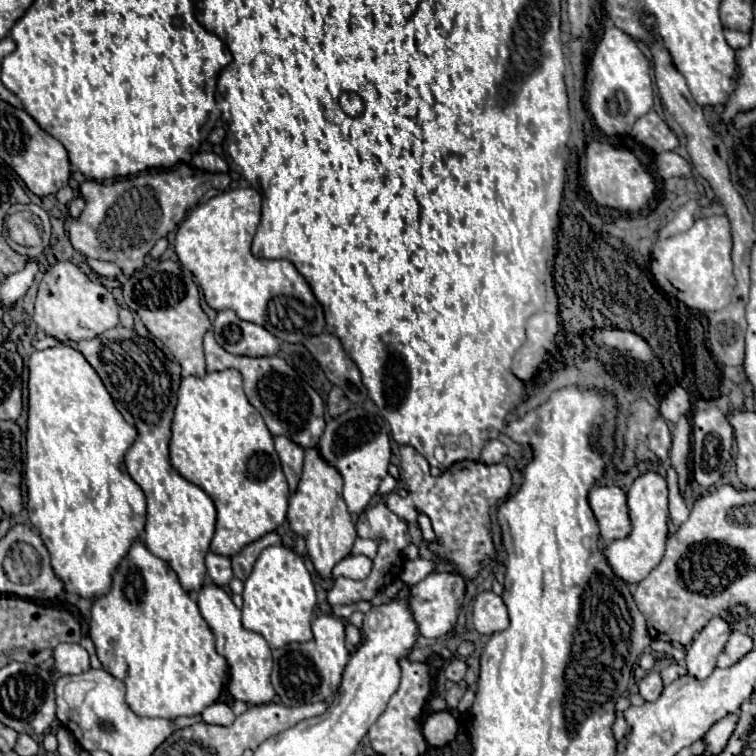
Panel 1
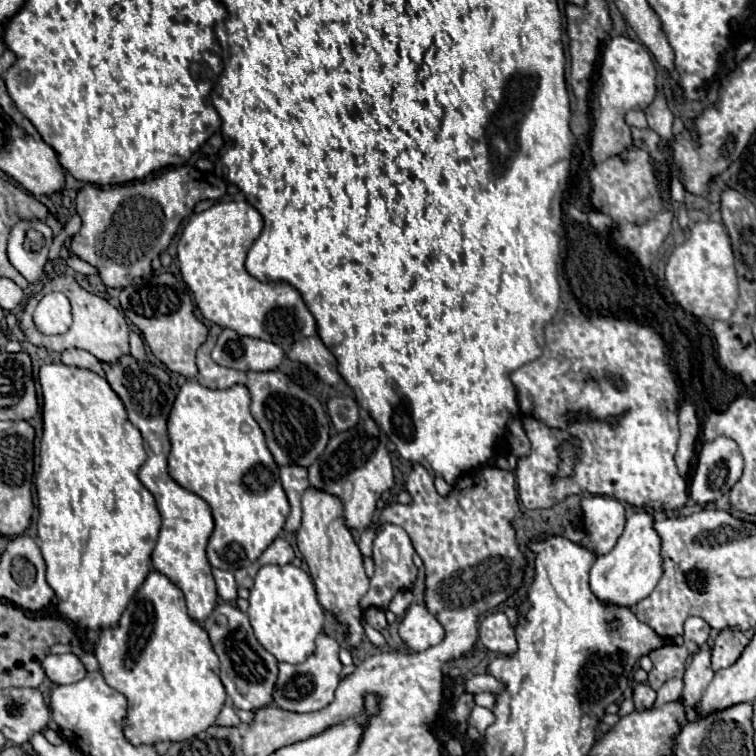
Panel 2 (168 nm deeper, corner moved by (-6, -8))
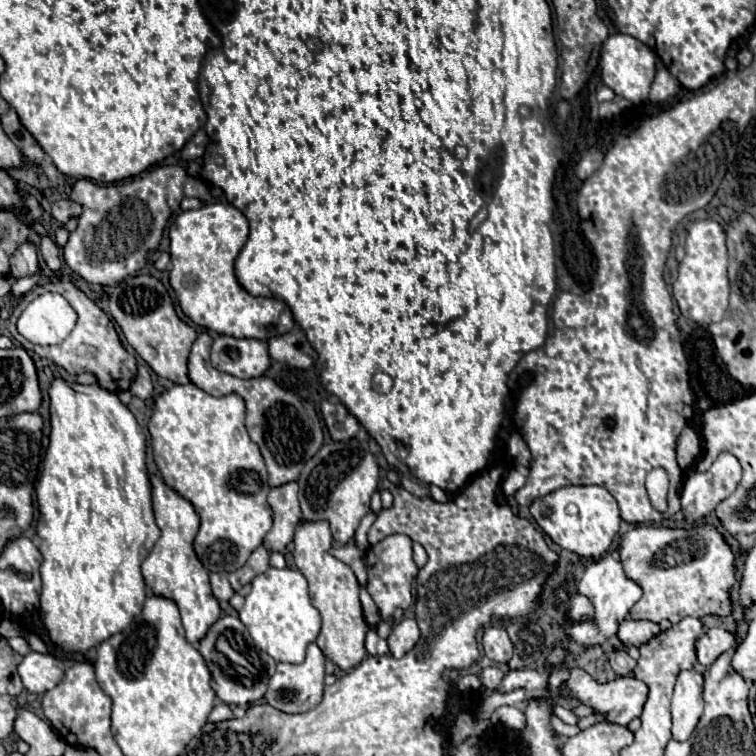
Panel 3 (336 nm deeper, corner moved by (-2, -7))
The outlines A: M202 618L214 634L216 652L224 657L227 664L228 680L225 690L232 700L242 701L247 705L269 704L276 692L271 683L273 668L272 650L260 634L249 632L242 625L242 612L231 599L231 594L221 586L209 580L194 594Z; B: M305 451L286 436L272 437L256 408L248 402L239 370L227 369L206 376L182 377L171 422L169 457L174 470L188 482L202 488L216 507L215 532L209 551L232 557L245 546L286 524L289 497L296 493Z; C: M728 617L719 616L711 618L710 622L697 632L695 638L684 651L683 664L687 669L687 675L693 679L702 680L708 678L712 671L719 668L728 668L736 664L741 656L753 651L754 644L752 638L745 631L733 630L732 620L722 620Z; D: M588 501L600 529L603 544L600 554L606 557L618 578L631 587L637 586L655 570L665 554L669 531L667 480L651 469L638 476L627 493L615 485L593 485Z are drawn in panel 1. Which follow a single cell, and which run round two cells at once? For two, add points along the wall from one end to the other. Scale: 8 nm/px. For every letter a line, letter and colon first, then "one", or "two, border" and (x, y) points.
A: one
B: two, border (275, 437), (273, 445), (279, 458), (288, 490), (291, 493)
C: two, border (733, 630), (728, 635), (723, 648), (716, 657), (717, 666)
D: two, border (627, 493), (626, 504), (630, 525), (629, 532), (622, 538), (603, 544)

